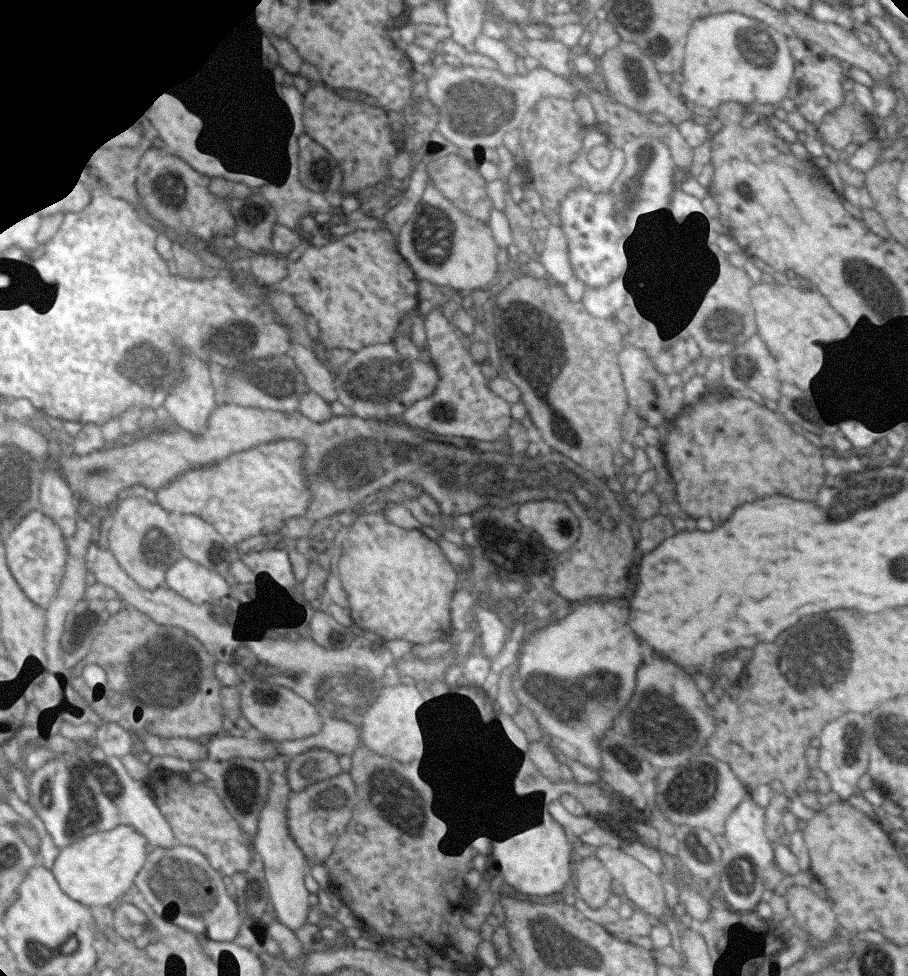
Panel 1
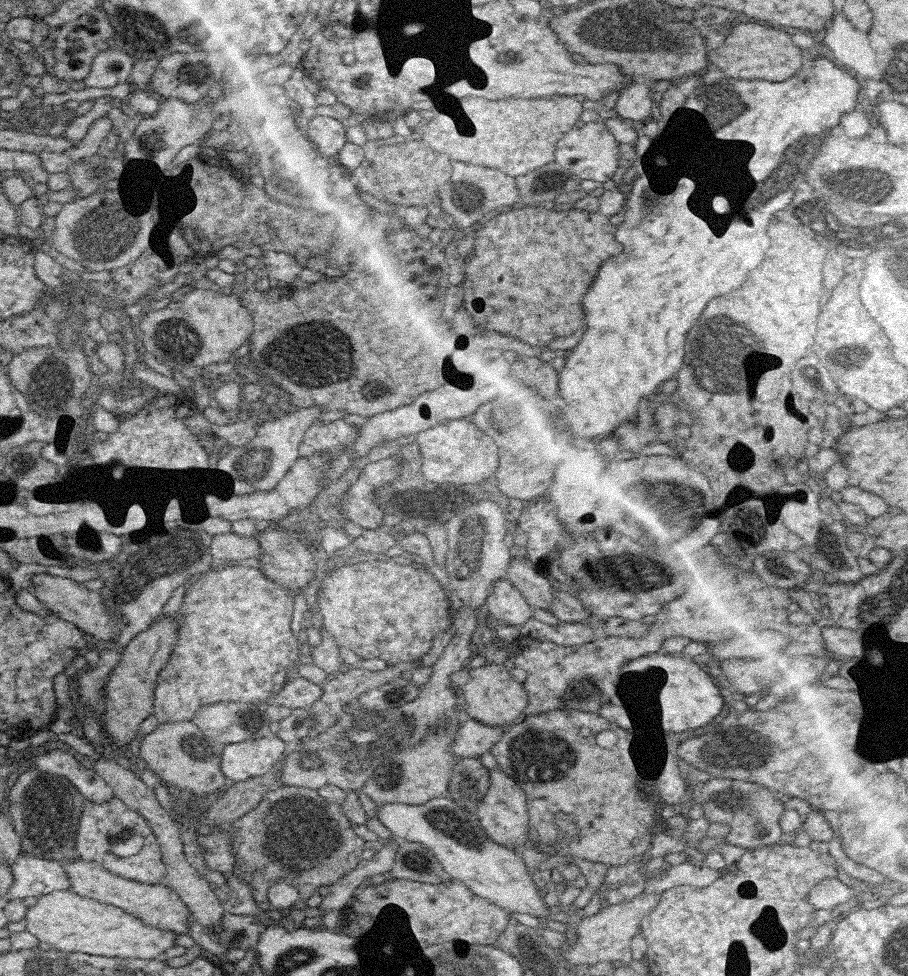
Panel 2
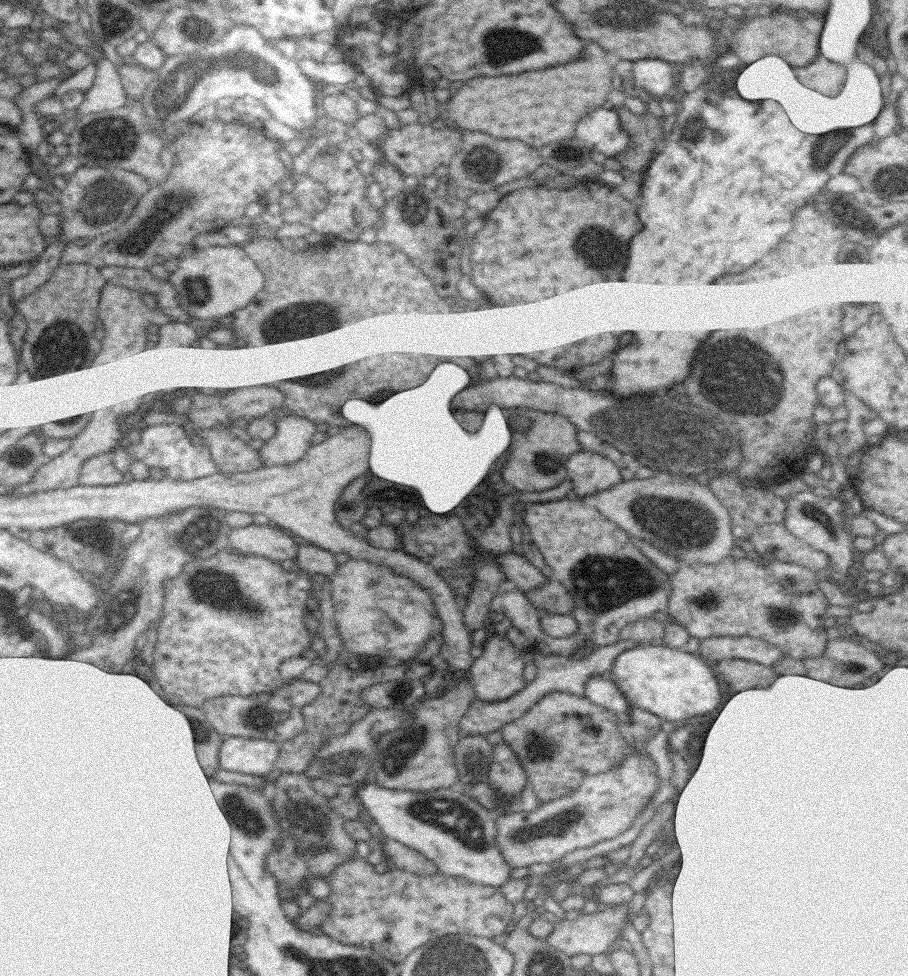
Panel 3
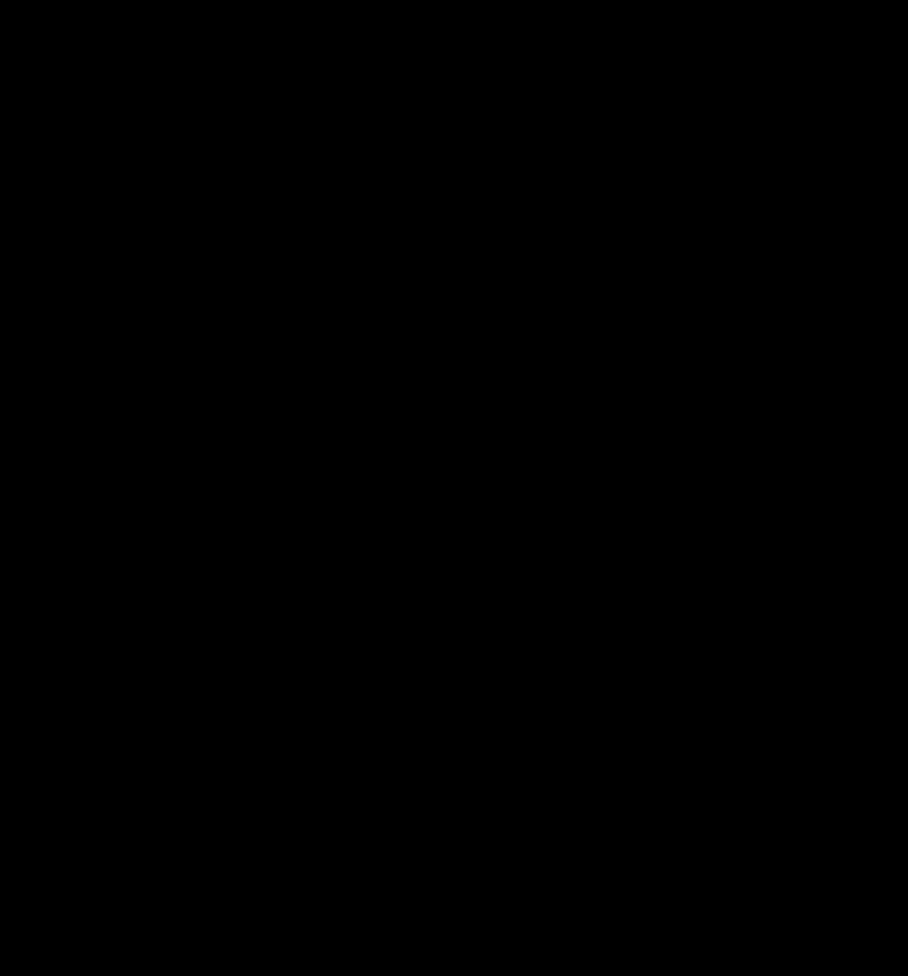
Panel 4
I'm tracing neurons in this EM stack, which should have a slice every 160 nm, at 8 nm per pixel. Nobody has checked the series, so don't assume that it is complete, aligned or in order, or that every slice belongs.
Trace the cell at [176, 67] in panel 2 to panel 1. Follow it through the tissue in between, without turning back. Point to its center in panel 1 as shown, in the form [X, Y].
[633, 80]

